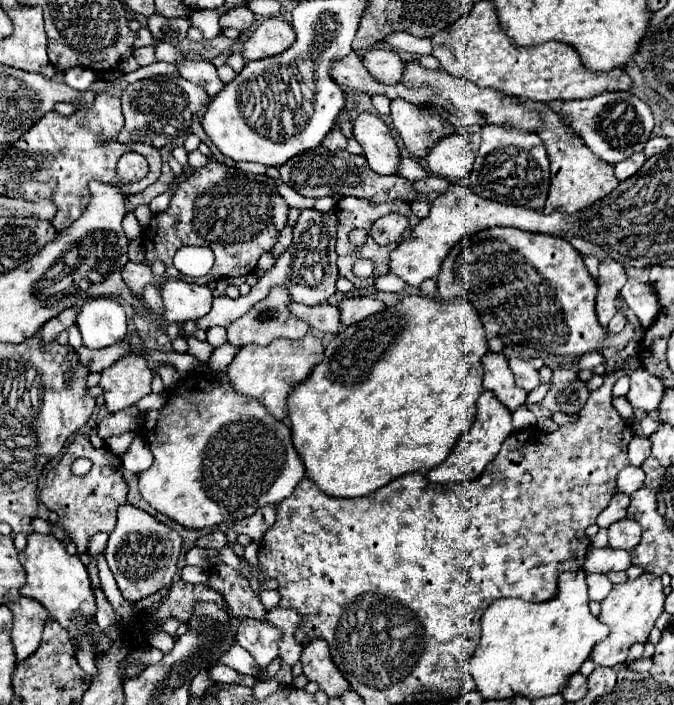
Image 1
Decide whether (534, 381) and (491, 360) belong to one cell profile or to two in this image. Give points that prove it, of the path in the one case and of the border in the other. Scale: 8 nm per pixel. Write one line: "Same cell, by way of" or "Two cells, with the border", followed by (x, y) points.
Two cells, with the border (509, 359), (508, 364), (509, 367), (512, 369), (513, 375), (515, 376), (517, 386), (521, 386), (524, 390), (527, 390), (529, 393)

